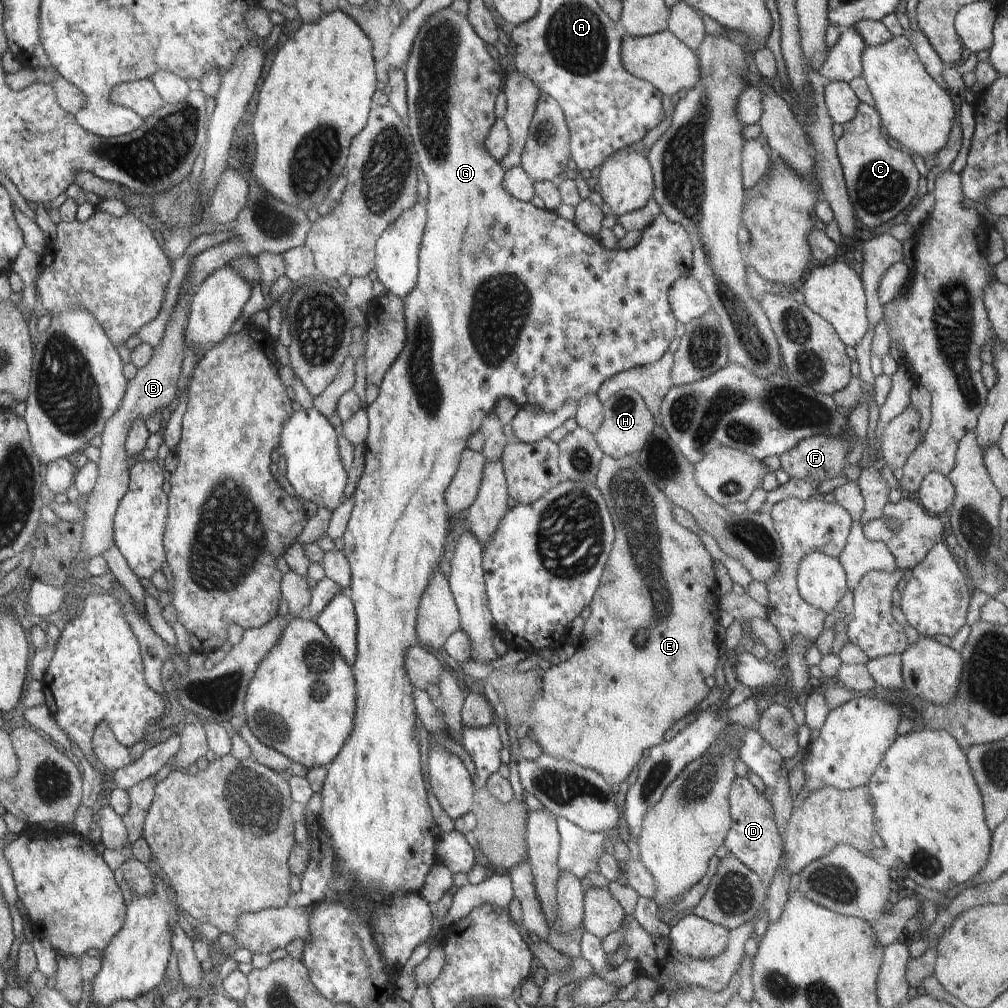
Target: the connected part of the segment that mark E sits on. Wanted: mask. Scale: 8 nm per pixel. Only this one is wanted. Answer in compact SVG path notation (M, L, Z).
M606 454L602 455L595 485L604 494L614 526L616 526L616 542L612 548L612 554L608 558L602 572L602 578L598 590L590 604L590 616L585 620L582 638L575 654L558 665L551 665L543 675L541 693L534 697L529 708L530 735L538 742L540 748L546 754L554 758L564 758L568 762L574 762L578 766L594 770L609 784L620 784L628 778L628 775L638 764L646 750L662 744L664 734L679 720L691 713L704 698L710 694L711 688L704 683L706 676L714 676L720 655L718 654L720 638L714 632L718 624L719 609L718 586L715 581L714 561L701 538L690 530L682 527L672 514L672 504L668 503L667 496L662 492L646 474L646 471L638 464L637 454L628 454L624 458L616 459Z

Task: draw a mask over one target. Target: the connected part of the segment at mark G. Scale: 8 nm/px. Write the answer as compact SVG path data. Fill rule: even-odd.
M450 6L434 12L418 30L407 63L404 66L405 81L407 84L408 125L413 143L418 155L419 167L426 176L429 193L426 205L426 226L419 252L418 280L414 290L403 299L406 323L406 344L394 364L388 368L380 382L378 398L369 404L367 415L369 420L368 436L364 442L365 467L360 477L360 482L353 494L354 508L350 520L344 532L344 548L342 551L351 568L351 584L348 595L354 605L356 622L356 662L352 666L354 674L354 688L356 688L356 714L354 714L354 728L344 742L342 750L336 758L327 766L327 775L321 792L323 805L319 814L319 822L324 826L328 834L328 846L334 852L334 858L338 862L338 868L344 876L348 876L356 888L354 890L376 890L382 896L394 896L398 892L419 892L424 886L426 874L430 868L438 862L436 856L436 838L439 832L438 825L434 822L428 794L424 786L424 778L420 771L420 753L418 753L418 739L415 734L416 714L414 704L414 689L406 668L404 658L406 650L410 646L418 644L416 634L416 621L420 597L424 594L426 586L430 584L430 578L434 572L440 569L439 563L444 555L446 537L452 527L454 517L449 510L444 498L444 492L458 468L460 454L466 450L468 438L473 432L478 432L482 426L482 420L494 412L498 402L507 397L513 400L516 406L534 406L544 410L546 414L558 412L566 400L579 401L588 394L596 395L598 389L606 380L636 367L646 366L660 360L669 350L669 344L676 337L676 317L672 314L672 308L668 302L668 291L674 281L682 275L690 274L693 263L692 241L682 224L672 222L664 213L658 214L654 222L646 230L642 231L640 242L628 250L608 250L604 248L595 237L580 232L573 222L570 222L556 212L540 209L534 204L522 202L512 198L504 188L505 170L500 166L500 161L494 160L492 154L488 154L484 142L496 122L495 102L498 93L502 89L503 71L490 56L485 40L476 34L472 24L464 14L454 11Z

